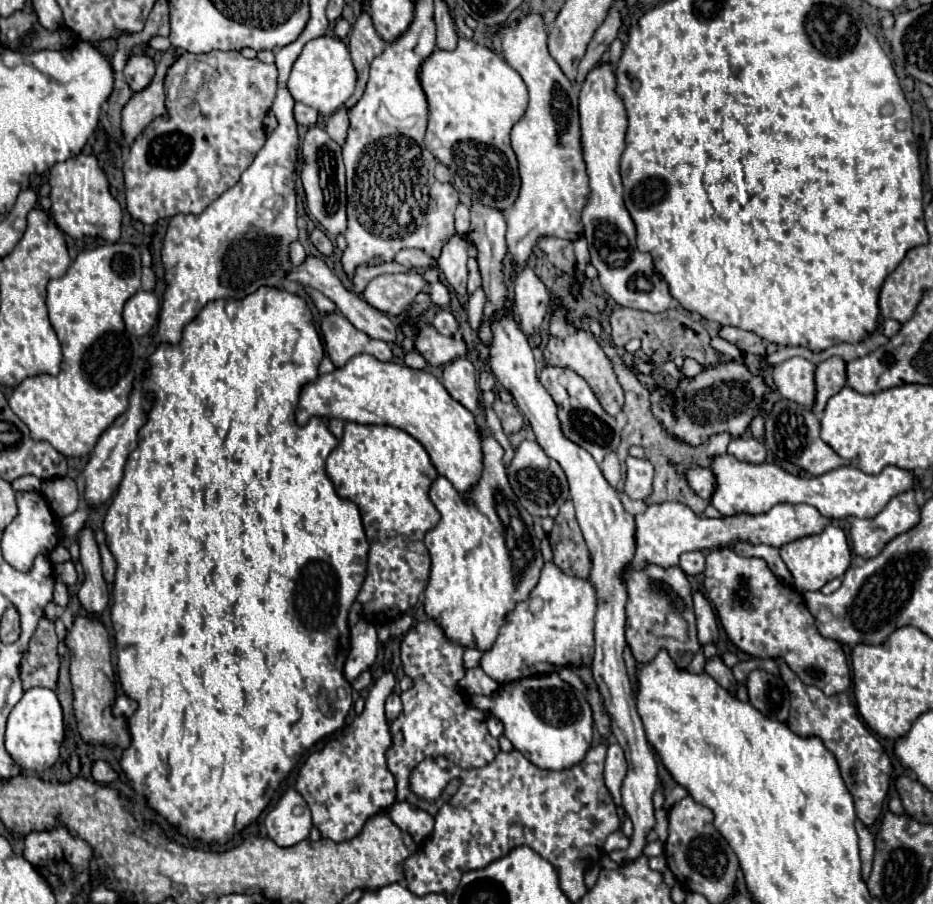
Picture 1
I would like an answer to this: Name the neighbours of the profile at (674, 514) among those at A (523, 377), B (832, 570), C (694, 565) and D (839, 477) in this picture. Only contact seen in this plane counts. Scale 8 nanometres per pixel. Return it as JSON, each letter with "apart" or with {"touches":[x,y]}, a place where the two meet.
{"A":{"touches":[634,551]},"B":{"touches":[805,535]},"C":{"touches":[689,551]},"D":{"touches":[781,503]}}

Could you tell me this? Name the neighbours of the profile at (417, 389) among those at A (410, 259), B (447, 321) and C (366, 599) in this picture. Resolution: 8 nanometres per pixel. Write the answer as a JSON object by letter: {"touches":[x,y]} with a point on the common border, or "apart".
{"A":"apart","B":"apart","C":{"touches":[403,431]}}

